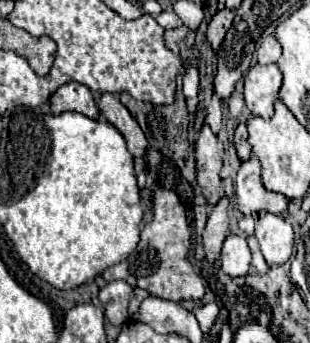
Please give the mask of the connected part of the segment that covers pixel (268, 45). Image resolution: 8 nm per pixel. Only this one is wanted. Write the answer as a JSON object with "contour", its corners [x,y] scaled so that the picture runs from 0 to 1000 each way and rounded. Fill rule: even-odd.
{"contour":[[[865,102],[865,108],[852,108],[852,120],[839,125],[839,137],[832,137],[832,149],[826,149],[826,172],[832,172],[832,184],[890,184],[897,172],[903,172],[903,160],[910,160],[910,137],[903,137],[903,125],[890,120],[890,108],[884,102]]]}

